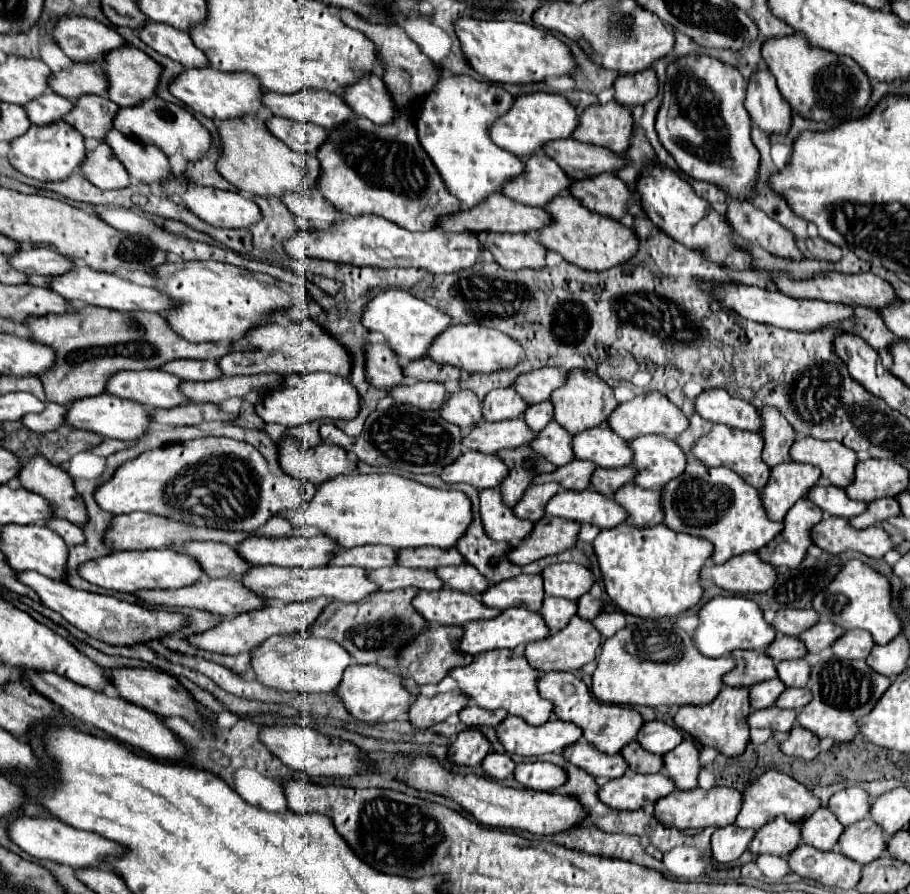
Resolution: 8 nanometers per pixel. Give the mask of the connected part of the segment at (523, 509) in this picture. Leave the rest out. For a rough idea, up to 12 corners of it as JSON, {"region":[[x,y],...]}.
{"region":[[558,483],[530,485],[512,507],[520,519],[540,519]]}

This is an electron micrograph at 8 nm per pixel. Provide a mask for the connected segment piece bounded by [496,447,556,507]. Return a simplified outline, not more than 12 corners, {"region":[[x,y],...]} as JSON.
{"region":[[526,447],[496,455],[508,465],[498,491],[510,507],[532,475],[556,469]]}

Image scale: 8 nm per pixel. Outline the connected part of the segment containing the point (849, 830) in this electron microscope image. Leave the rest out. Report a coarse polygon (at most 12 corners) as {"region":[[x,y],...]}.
{"region":[[872,819],[844,827],[842,855],[864,865],[884,853],[886,837]]}

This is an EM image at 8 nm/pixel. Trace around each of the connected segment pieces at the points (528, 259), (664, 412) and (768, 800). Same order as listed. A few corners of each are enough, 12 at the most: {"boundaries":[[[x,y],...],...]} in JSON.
{"boundaries":[[[482,233],[494,261],[510,271],[546,267],[534,235]],[[658,391],[618,403],[606,423],[624,441],[676,439],[688,419]],[[780,771],[742,791],[736,827],[806,819],[818,797]]]}

